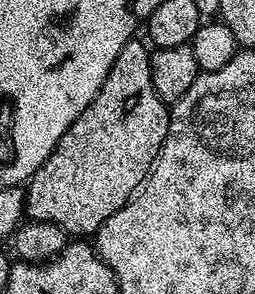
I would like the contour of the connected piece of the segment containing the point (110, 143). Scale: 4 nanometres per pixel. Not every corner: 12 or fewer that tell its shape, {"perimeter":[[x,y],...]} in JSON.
{"perimeter":[[149,45],[94,102],[27,181],[28,220],[88,238],[138,190],[169,105]]}

